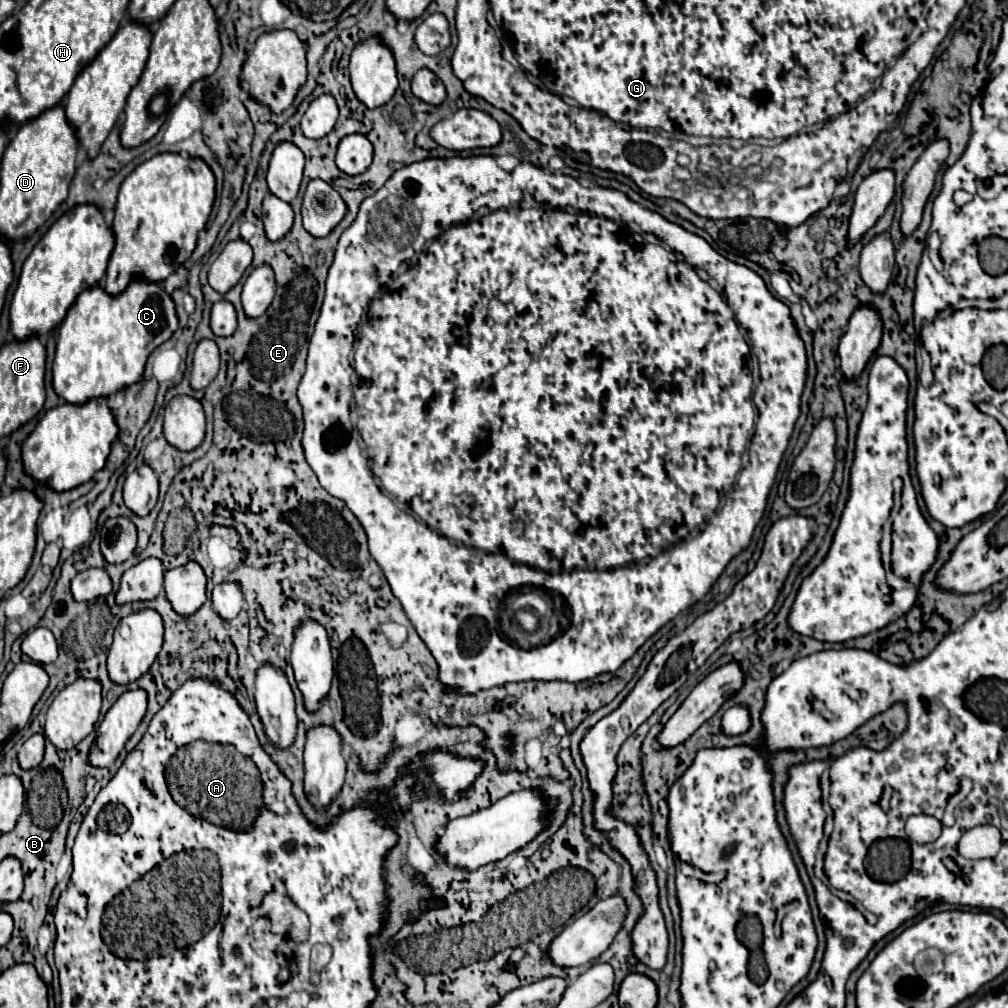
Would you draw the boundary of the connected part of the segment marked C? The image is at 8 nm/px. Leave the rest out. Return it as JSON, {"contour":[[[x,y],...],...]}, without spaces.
{"contour":[[[131,279],[125,291],[109,295],[103,287],[95,285],[85,289],[67,311],[57,333],[57,353],[53,363],[53,387],[55,393],[67,403],[85,403],[93,397],[107,397],[141,379],[145,361],[155,347],[165,343],[179,327],[175,303],[161,283]]]}

